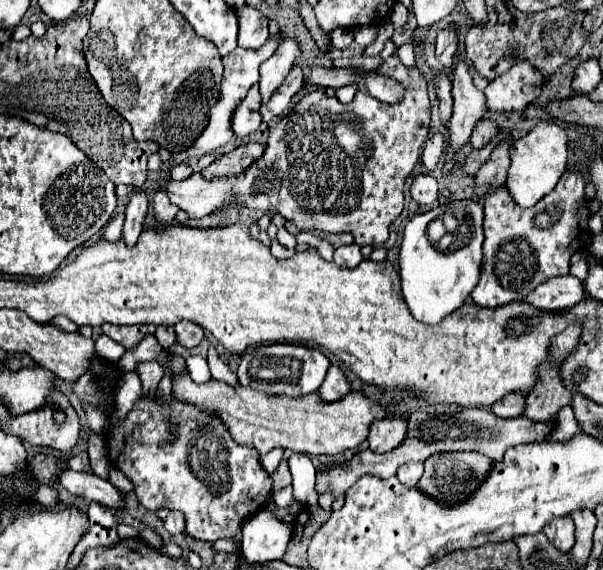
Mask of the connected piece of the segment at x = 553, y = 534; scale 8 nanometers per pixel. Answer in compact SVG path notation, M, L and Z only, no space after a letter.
M564 515L564 517L556 517L552 519L546 527L544 527L544 533L546 537L554 543L556 549L568 553L574 545L574 521L570 515Z

